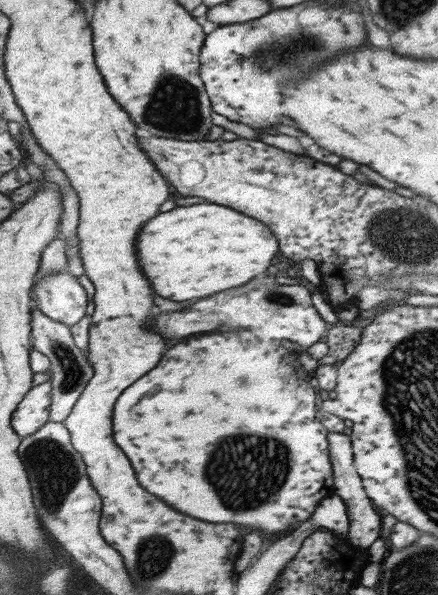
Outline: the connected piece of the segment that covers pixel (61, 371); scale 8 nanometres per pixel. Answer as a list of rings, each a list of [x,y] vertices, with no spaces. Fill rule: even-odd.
[[[34,293],[32,298],[32,336],[34,348],[46,354],[52,362],[50,372],[52,373],[51,377],[53,377],[53,386],[55,386],[55,404],[53,404],[53,412],[51,412],[51,421],[64,422],[73,412],[76,402],[88,387],[95,371],[88,359],[87,351],[75,346],[75,340],[73,340],[73,334],[71,334],[69,326],[47,316],[37,306]]]

